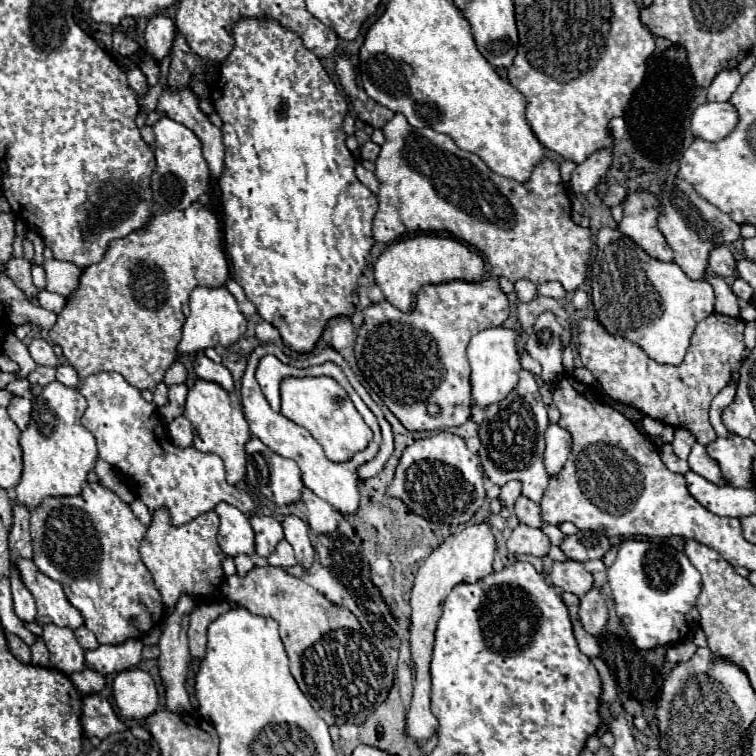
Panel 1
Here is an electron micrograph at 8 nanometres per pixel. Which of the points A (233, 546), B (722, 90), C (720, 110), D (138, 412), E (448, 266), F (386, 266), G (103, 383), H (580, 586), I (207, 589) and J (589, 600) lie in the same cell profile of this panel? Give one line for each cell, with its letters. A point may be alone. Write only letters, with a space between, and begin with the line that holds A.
A
B
C
D G
E F
H
I
J

